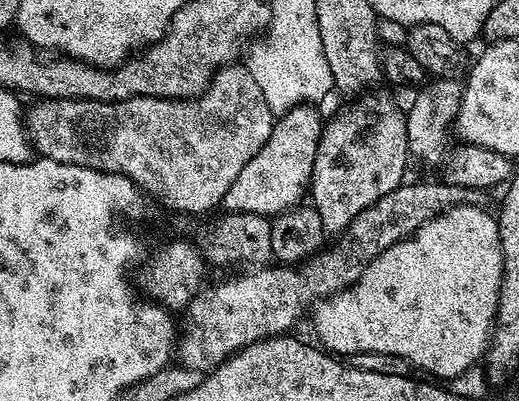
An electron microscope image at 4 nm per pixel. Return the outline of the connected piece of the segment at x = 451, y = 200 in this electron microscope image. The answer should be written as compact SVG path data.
M445 179L408 184L400 184L390 191L390 195L382 195L378 203L366 207L366 211L351 221L343 236L333 240L336 242L332 249L321 248L320 252L295 267L288 263L276 263L271 267L245 272L248 273L245 277L220 281L212 290L209 288L203 295L195 297L188 304L188 322L182 325L178 337L179 364L207 374L217 365L223 365L226 358L233 357L238 350L268 337L287 334L291 330L288 328L303 315L307 305L315 306L325 297L354 284L369 263L382 255L382 251L411 237L418 227L430 223L430 219L442 215L455 205L485 204L485 190L451 185Z

